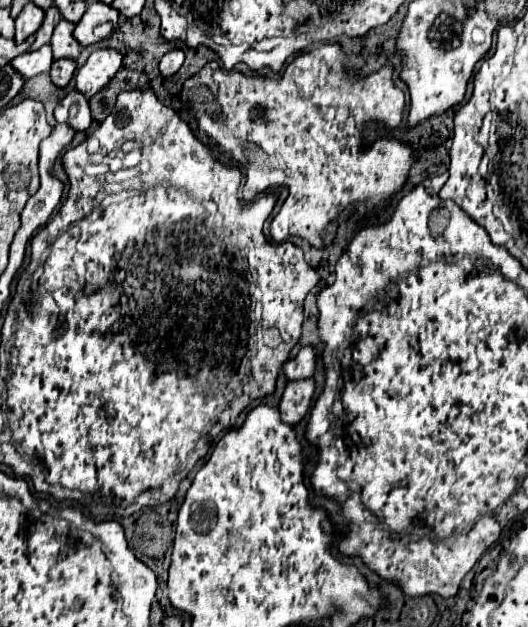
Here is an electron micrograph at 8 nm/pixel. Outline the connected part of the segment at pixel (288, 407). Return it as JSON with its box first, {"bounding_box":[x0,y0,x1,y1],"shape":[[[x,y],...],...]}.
{"bounding_box":[278,380,314,424],"shape":[[[302,380],[302,382],[290,382],[286,384],[282,398],[278,402],[278,410],[280,410],[280,418],[286,424],[298,424],[304,414],[310,408],[310,400],[314,394],[314,380]]]}

